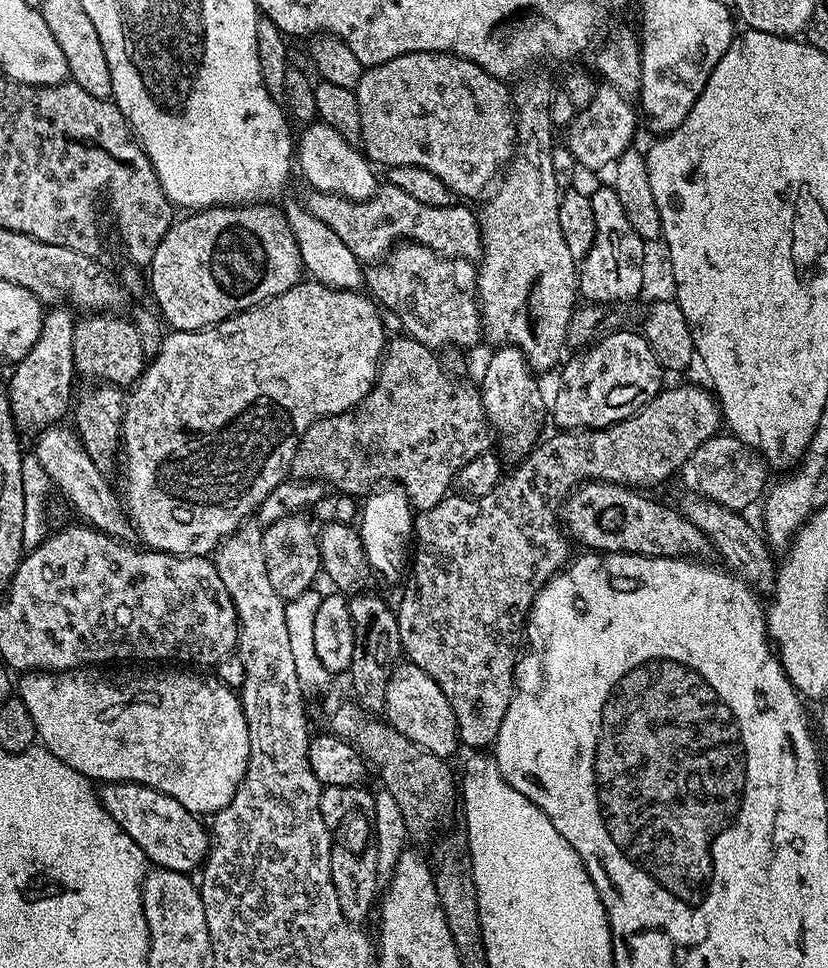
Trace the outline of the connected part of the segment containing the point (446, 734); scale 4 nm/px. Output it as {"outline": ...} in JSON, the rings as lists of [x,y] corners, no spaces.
{"outline":[[[412,661],[398,664],[394,674],[391,675],[386,690],[384,716],[400,734],[418,743],[423,749],[438,754],[439,757],[449,759],[460,748],[457,719],[454,717],[450,702],[442,693],[442,688]]]}

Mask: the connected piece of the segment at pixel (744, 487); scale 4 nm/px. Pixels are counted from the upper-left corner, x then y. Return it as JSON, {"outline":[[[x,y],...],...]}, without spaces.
{"outline":[[[717,434],[711,436],[680,468],[679,479],[684,479],[684,488],[697,493],[708,500],[716,500],[722,506],[732,508],[743,513],[756,499],[759,501],[769,487],[768,472],[770,466],[763,456],[752,451],[747,444],[743,444],[737,436],[731,434]]]}

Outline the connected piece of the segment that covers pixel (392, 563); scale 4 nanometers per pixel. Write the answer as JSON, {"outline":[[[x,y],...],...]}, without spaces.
{"outline":[[[399,486],[377,487],[364,502],[364,509],[360,512],[358,535],[368,559],[368,567],[373,573],[380,572],[384,580],[396,580],[400,576],[400,571],[403,568],[405,571],[410,564],[410,549],[414,544],[412,502]]]}

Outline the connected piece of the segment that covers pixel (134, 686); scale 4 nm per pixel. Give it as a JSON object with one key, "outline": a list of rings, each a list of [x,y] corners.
{"outline":[[[74,668],[70,672],[30,672],[23,673],[18,680],[16,692],[22,699],[36,728],[37,737],[66,766],[78,770],[83,776],[93,782],[115,782],[117,780],[133,780],[136,784],[145,784],[157,788],[162,794],[182,802],[186,810],[197,814],[215,814],[228,805],[230,798],[238,790],[242,778],[246,774],[246,766],[250,758],[250,730],[246,726],[244,708],[240,704],[239,695],[232,692],[216,676],[199,676],[196,670],[180,670],[184,672],[148,672],[145,676],[135,676],[132,672],[112,672],[103,676],[103,671],[88,668]]]}

